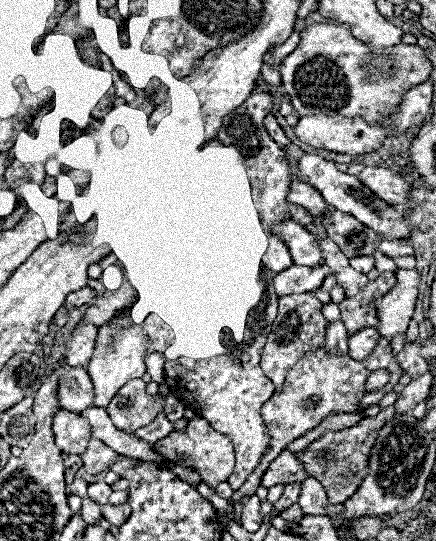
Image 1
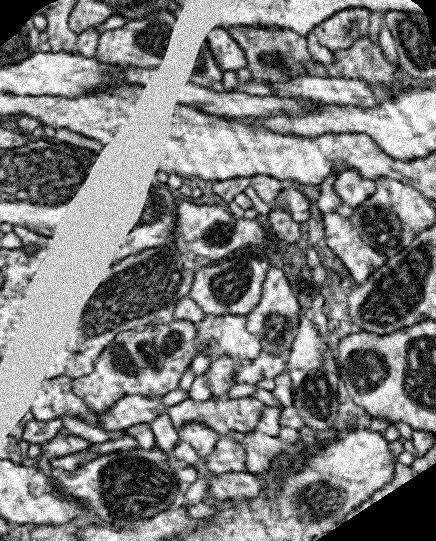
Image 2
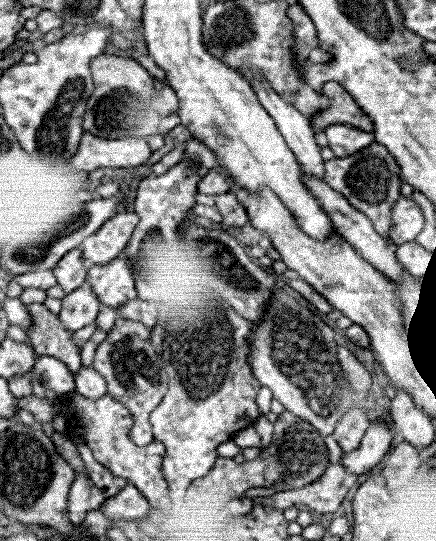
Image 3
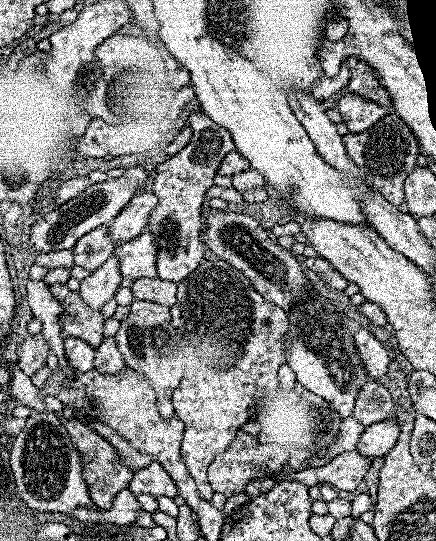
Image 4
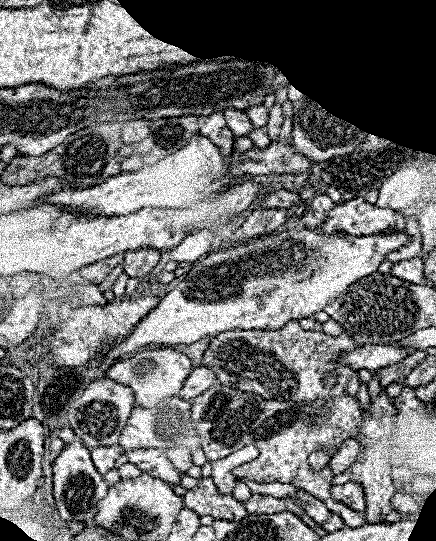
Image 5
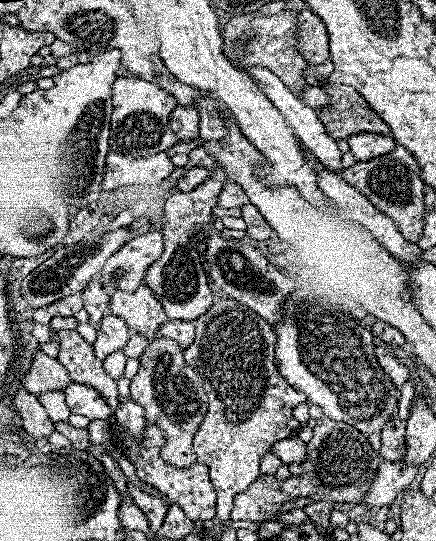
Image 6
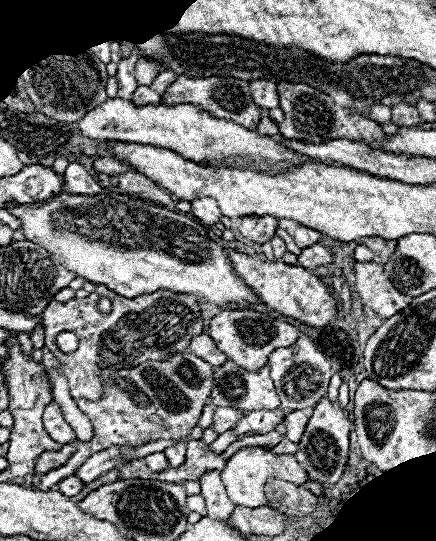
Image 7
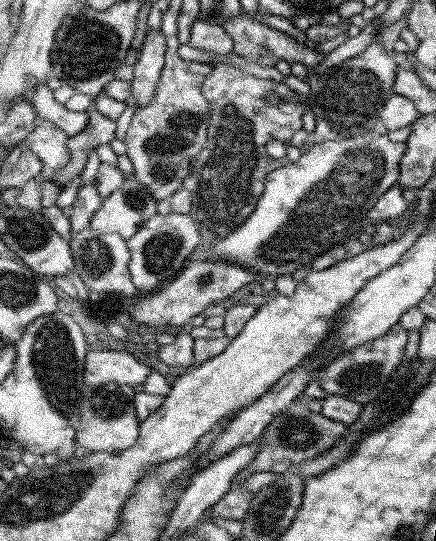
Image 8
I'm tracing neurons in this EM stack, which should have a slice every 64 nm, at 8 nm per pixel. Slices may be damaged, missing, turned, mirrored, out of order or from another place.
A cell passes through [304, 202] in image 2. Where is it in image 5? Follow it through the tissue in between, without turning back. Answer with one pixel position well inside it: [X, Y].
[91, 294]

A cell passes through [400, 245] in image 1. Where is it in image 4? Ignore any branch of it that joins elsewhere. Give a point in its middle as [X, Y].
[51, 260]

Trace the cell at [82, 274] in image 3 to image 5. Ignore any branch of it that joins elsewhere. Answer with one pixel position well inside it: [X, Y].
[154, 461]

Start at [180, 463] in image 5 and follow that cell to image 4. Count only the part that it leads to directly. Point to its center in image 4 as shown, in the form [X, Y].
[99, 290]

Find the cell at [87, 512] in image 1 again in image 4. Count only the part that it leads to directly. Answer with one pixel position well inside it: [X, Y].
[344, 527]

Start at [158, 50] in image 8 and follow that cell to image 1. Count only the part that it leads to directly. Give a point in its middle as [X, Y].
[336, 337]

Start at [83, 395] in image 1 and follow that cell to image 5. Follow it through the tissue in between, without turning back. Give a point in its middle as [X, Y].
[411, 270]

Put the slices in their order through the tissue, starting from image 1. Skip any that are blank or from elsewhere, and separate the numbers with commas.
1, 4, 3, 6, 2, 8, 7, 5

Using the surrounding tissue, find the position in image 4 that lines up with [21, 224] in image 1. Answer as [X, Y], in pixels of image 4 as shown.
[429, 241]

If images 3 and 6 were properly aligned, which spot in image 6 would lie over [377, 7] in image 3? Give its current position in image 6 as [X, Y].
[389, 8]

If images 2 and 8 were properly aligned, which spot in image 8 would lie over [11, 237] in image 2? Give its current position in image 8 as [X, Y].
[302, 143]

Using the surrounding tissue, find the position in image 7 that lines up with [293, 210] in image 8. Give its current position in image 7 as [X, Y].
[141, 252]

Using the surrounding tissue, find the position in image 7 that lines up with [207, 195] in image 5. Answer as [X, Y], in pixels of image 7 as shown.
[192, 160]

